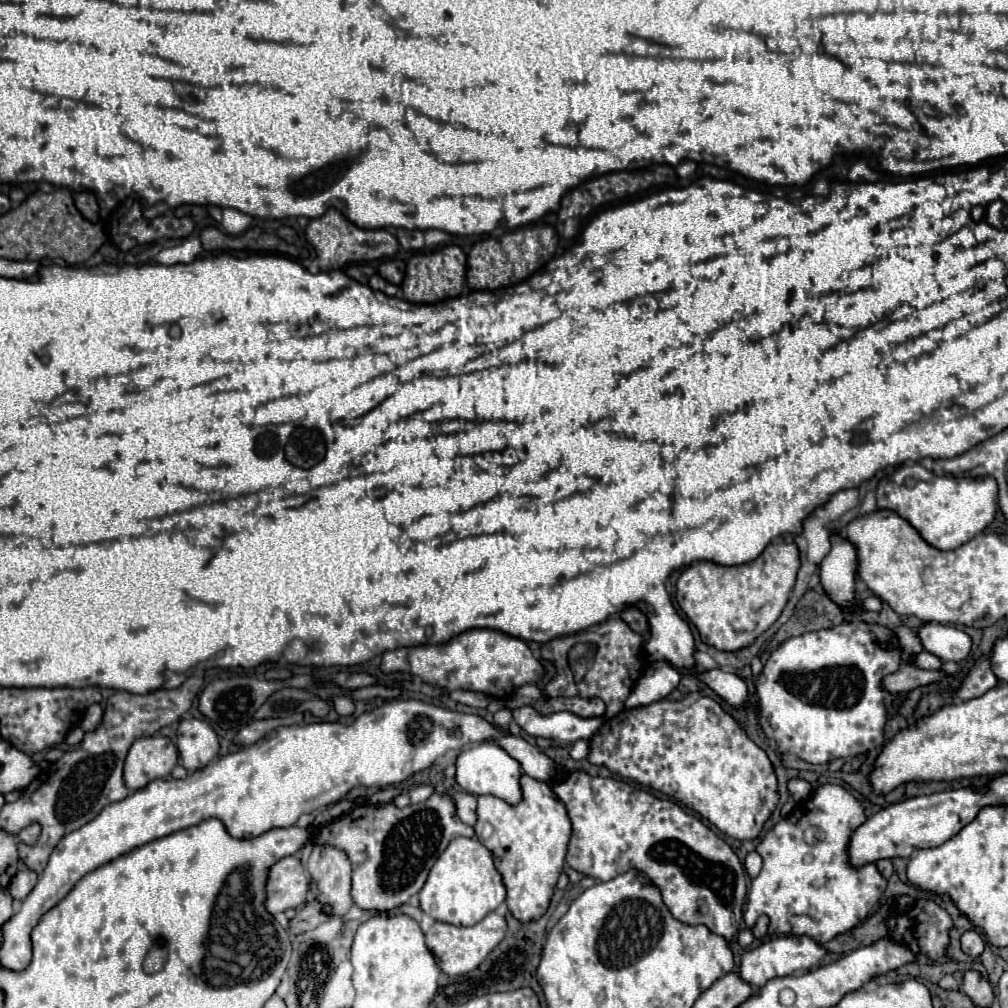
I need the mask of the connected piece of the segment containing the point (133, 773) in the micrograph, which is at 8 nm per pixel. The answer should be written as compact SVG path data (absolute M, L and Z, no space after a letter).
M141 737L137 739L125 759L125 785L131 789L159 777L169 777L179 761L179 751L169 737Z

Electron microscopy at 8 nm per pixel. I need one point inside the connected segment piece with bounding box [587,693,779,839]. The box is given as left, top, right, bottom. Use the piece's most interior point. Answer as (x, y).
(692, 750)

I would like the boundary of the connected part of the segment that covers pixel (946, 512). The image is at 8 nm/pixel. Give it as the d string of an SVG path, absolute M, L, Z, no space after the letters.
M919 463L903 465L891 477L879 481L877 509L897 513L909 521L931 547L949 551L973 539L993 521L997 511L997 483L993 477L937 477Z

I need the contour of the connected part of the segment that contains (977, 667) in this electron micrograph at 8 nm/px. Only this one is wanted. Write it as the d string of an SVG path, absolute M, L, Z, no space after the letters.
M983 655L981 659L977 659L977 663L973 665L973 669L967 673L967 677L963 679L963 683L955 691L955 697L963 699L963 701L979 697L985 691L992 689L997 682L998 679L993 674L993 671L991 671L991 657Z

